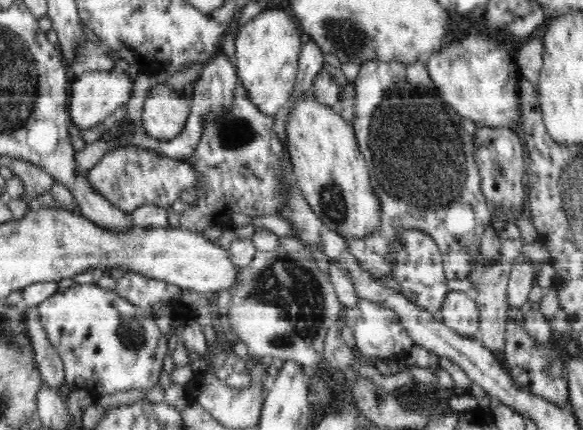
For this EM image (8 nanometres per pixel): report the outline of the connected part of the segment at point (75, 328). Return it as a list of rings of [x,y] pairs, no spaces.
[[[98,283],[94,284],[64,284],[60,290],[57,291],[54,296],[48,298],[44,302],[41,302],[37,305],[39,310],[39,319],[41,320],[42,326],[45,328],[47,332],[49,341],[52,343],[52,346],[58,351],[60,358],[62,359],[64,368],[65,368],[65,383],[68,386],[74,386],[75,388],[80,388],[93,398],[98,398],[104,396],[105,394],[114,394],[118,392],[118,390],[122,390],[122,392],[126,392],[126,390],[130,390],[132,386],[134,389],[140,388],[140,390],[148,390],[148,388],[152,388],[158,380],[160,380],[160,370],[162,370],[162,361],[164,360],[164,354],[168,351],[168,336],[165,335],[162,331],[160,331],[160,327],[158,327],[158,323],[152,319],[150,316],[146,316],[146,313],[142,311],[142,307],[136,307],[132,305],[132,303],[128,302],[128,300],[123,299],[116,293],[115,290],[104,289],[98,285]]]

